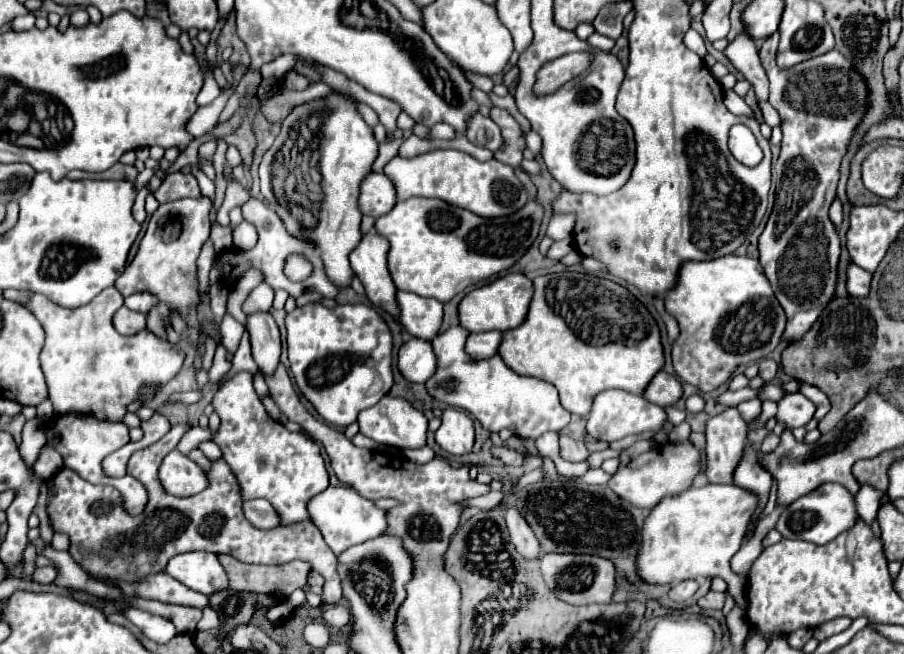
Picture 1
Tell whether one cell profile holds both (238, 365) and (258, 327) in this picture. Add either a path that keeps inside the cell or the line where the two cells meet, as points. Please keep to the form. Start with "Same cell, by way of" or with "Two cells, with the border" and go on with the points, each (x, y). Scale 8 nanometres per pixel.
Two cells, with the border (247, 329), (250, 333), (250, 342), (252, 344), (252, 358), (254, 358), (254, 362), (258, 364), (258, 368), (260, 368), (260, 373)

